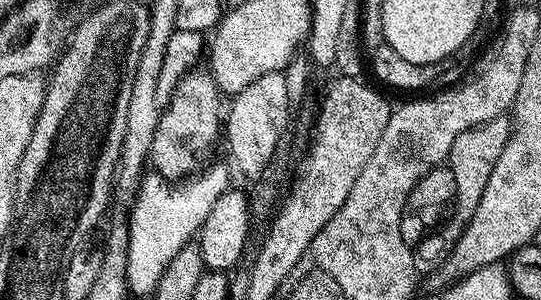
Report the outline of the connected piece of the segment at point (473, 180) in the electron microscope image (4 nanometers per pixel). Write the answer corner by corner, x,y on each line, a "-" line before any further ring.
508,118
492,119
455,137
455,145
451,145
447,160
451,173
455,173
453,206
444,222
428,235
424,235
413,248
413,260
418,276
428,277
435,274
455,249
455,241
459,241
463,229
471,221
475,205
479,205
479,197
483,197
483,189
487,189
487,177
491,177
491,169
495,169
495,161
499,161
499,153
503,153
503,145
507,145
510,126

